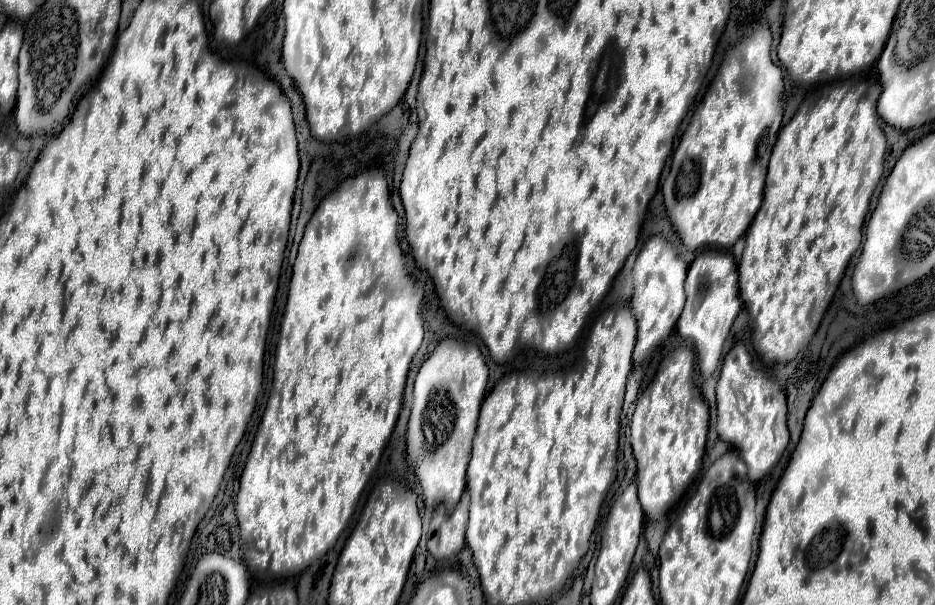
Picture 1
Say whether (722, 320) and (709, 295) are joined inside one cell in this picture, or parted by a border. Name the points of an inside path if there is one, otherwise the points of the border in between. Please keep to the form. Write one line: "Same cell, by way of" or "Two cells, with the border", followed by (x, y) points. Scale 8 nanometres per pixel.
Same cell, by way of (720, 308)

